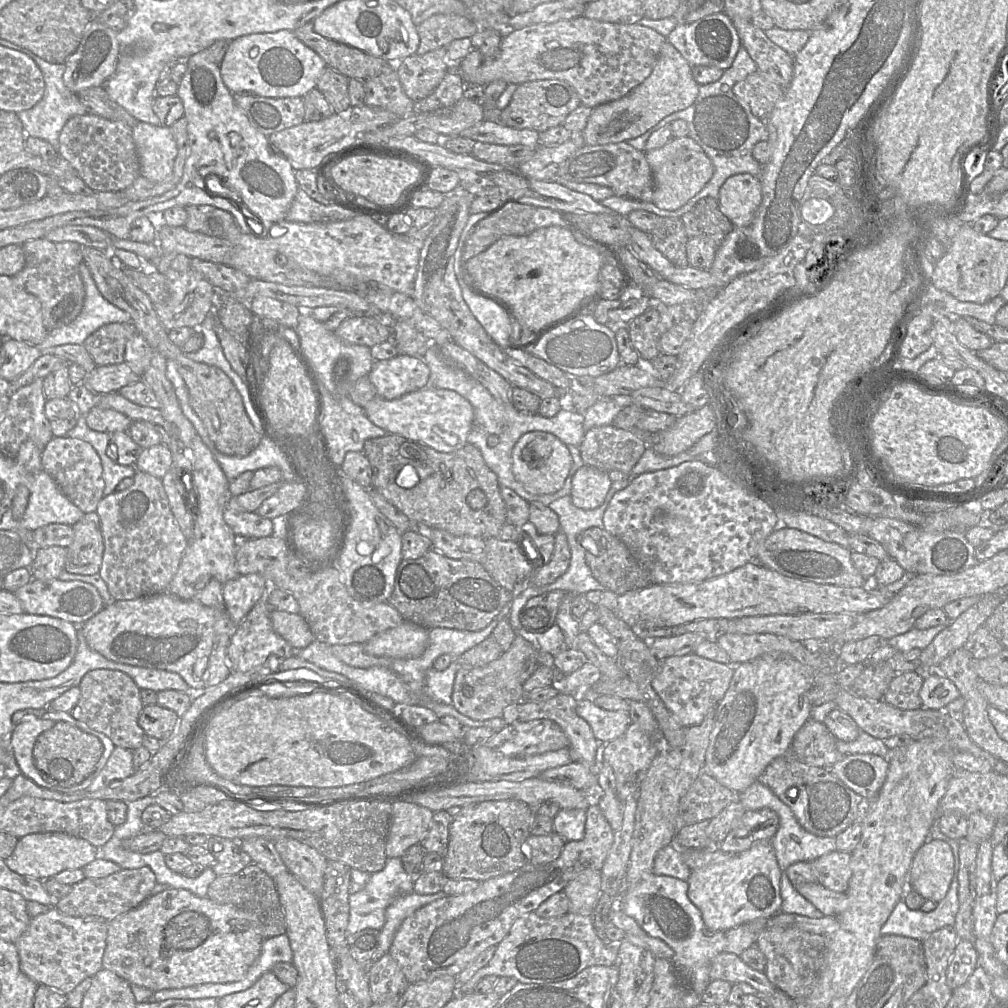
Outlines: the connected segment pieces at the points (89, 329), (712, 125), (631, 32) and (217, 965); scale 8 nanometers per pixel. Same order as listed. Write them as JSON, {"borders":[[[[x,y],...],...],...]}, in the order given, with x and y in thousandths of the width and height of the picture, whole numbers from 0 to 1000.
{"borders":[[[[83,261],[78,268],[84,285],[82,307],[73,318],[53,326],[39,342],[35,342],[42,351],[59,342],[82,341],[89,331],[104,321],[130,319],[127,310],[108,300],[99,291]]],[[[735,46],[725,66],[717,71],[717,74],[712,80],[704,83],[693,84],[692,95],[686,105],[679,109],[667,112],[666,114],[658,117],[638,134],[621,140],[631,149],[639,150],[641,141],[648,131],[659,125],[665,124],[670,119],[676,118],[681,120],[684,125],[684,136],[691,141],[704,157],[708,166],[708,172],[695,189],[674,207],[663,209],[653,206],[650,202],[648,202],[648,200],[636,200],[609,194],[608,189],[604,186],[592,183],[567,181],[554,176],[553,173],[549,176],[549,178],[542,181],[552,181],[568,189],[582,192],[589,198],[595,200],[598,204],[607,207],[617,214],[622,214],[629,208],[641,208],[655,215],[676,216],[679,212],[687,209],[693,198],[699,195],[712,197],[713,188],[716,183],[726,174],[743,172],[754,178],[756,164],[749,159],[746,154],[746,149],[750,142],[761,138],[760,121],[759,119],[749,116],[743,105],[731,96],[726,89],[727,85],[731,81],[749,71],[751,71],[751,64],[746,60],[741,50]]],[[[578,15],[549,23],[533,23],[500,32],[492,56],[480,60],[469,74],[462,76],[462,83],[482,85],[498,79],[516,84],[525,80],[556,78],[564,82],[573,92],[575,102],[591,105],[612,99],[641,79],[653,59],[656,46],[662,38],[650,30],[633,23],[614,24],[582,18]]],[[[166,881],[107,915],[101,959],[129,977],[141,978],[151,984],[203,975],[229,975],[241,970],[258,947],[261,934],[242,903],[210,894],[207,890],[196,890],[184,882]]]]}

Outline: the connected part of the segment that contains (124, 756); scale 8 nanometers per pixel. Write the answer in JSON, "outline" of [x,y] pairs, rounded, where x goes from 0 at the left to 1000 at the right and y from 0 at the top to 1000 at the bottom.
{"outline":[[[114,741],[105,759],[93,775],[86,782],[78,785],[97,785],[106,781],[111,775],[123,774],[130,770],[133,765],[131,745],[121,741]]]}

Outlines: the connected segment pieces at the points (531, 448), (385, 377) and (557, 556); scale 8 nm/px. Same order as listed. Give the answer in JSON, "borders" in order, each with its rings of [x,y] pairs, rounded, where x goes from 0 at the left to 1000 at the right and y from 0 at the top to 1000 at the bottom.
{"borders":[[[[523,429],[514,436],[508,446],[510,472],[527,490],[548,490],[556,486],[564,471],[567,458],[563,441],[545,429]]],[[[402,351],[372,358],[366,371],[373,392],[389,397],[425,384],[426,364],[420,357]]],[[[555,526],[551,531],[551,543],[547,556],[537,563],[530,563],[526,578],[534,582],[549,578],[562,567],[565,555],[566,547],[563,532]]]]}

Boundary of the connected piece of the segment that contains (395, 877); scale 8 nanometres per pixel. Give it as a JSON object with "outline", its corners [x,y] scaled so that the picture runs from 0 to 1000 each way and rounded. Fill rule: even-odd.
{"outline":[[[398,851],[383,852],[379,863],[367,867],[366,873],[357,884],[347,887],[346,910],[344,927],[350,928],[361,922],[378,923],[382,917],[382,905],[384,900],[396,889],[410,885],[411,868],[407,868],[400,861]]]}

